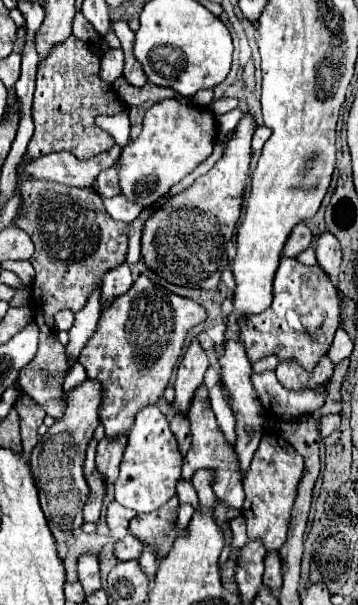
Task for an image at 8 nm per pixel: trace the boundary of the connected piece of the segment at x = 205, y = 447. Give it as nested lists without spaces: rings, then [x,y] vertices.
[[[201,384],[199,390],[195,390],[195,396],[193,396],[193,400],[189,404],[189,410],[187,410],[187,416],[189,416],[189,422],[191,422],[193,442],[191,442],[189,452],[183,458],[183,476],[189,480],[195,470],[207,468],[207,466],[211,466],[211,470],[219,470],[219,478],[215,480],[215,494],[217,494],[217,498],[227,508],[241,510],[243,500],[245,500],[245,492],[243,492],[243,476],[239,472],[239,460],[235,458],[233,446],[227,444],[223,432],[219,430],[219,424],[215,420],[211,404],[209,404],[209,394],[207,394],[207,386],[205,384]]]

